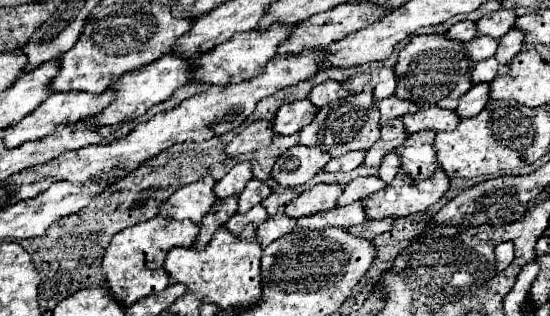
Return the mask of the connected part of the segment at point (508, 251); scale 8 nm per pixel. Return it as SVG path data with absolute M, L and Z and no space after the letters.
M510 241L498 245L498 249L496 249L496 269L504 271L512 263L512 259L514 259L514 245L510 245Z

